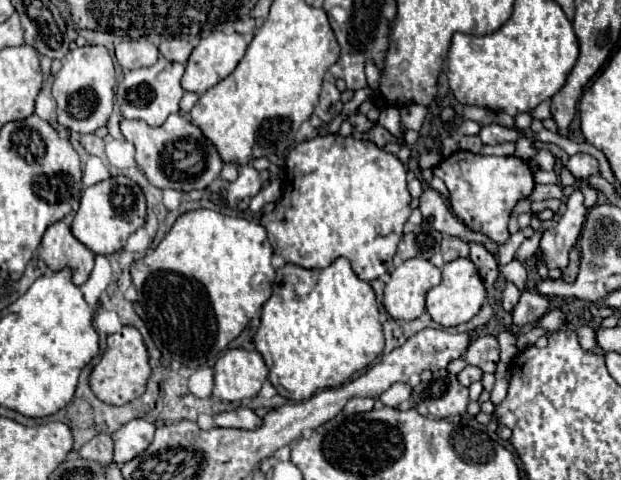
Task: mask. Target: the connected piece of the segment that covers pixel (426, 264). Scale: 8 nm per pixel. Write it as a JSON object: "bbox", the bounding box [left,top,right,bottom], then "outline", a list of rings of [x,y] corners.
{"bbox":[385,256,441,320],"outline":[[[415,256],[405,260],[401,266],[397,266],[391,272],[391,280],[385,284],[385,310],[395,318],[395,320],[415,320],[425,312],[425,296],[427,292],[441,282],[441,270],[433,266],[427,258]]]}

